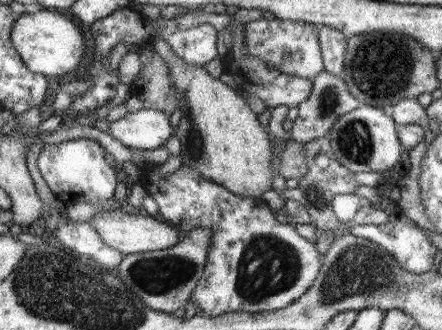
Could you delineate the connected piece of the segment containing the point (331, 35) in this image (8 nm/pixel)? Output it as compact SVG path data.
M318 26L318 42L324 61L324 71L342 77L348 38L339 30Z

